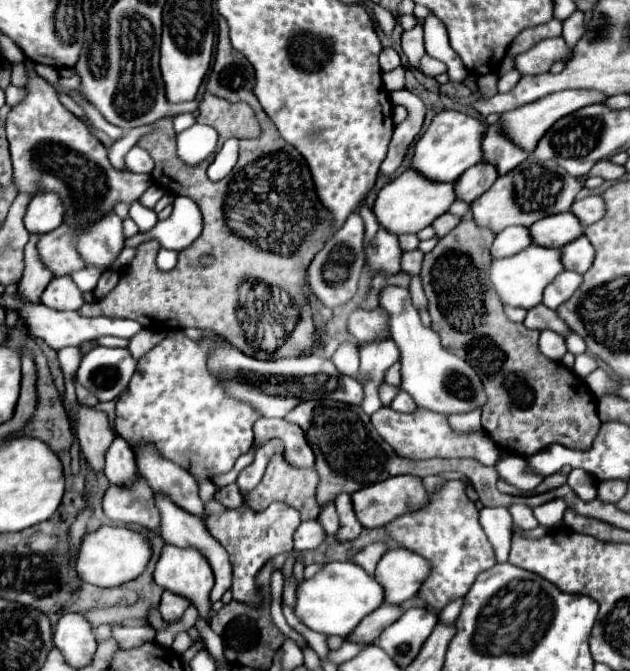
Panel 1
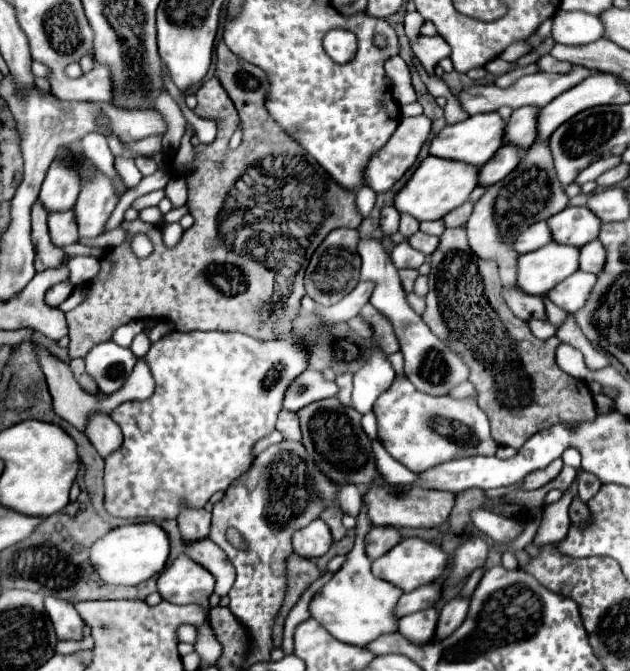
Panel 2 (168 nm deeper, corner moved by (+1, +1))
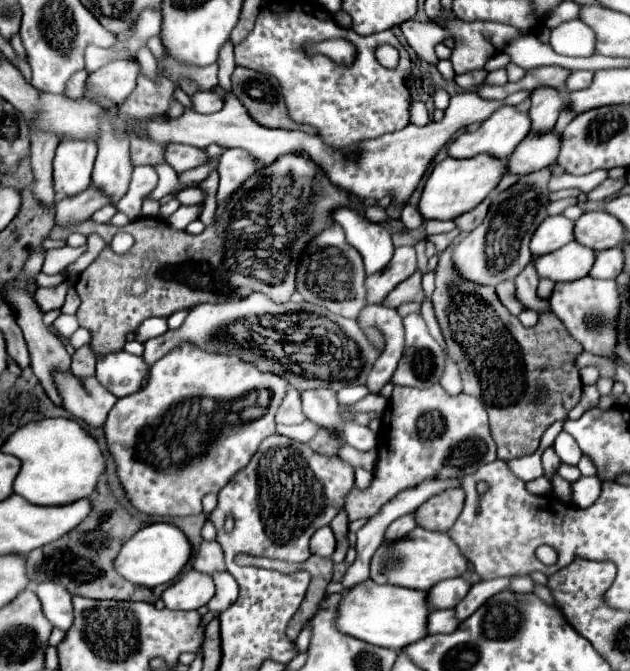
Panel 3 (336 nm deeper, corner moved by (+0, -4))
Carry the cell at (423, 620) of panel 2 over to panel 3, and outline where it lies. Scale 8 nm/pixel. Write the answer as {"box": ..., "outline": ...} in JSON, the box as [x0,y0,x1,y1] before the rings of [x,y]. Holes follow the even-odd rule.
{"box":[428,610,458,634],"outline":[[[434,610],[428,620],[428,634],[450,634],[458,628],[454,610]]]}

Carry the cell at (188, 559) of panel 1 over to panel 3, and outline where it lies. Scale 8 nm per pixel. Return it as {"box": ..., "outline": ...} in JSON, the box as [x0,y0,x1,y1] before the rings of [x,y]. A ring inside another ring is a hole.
{"box":[162,568,214,610],"outline":[[[192,568],[162,592],[162,600],[170,610],[198,610],[210,602],[214,592],[212,578]]]}

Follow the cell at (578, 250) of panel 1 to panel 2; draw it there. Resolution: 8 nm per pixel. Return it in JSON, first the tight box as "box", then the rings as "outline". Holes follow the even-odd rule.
{"box":[581,241,605,273],"outline":[[[593,241],[587,243],[585,247],[581,247],[581,271],[587,273],[601,273],[603,265],[605,265],[605,247],[601,245],[601,241]]]}

